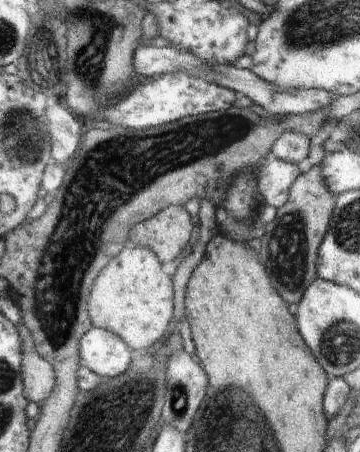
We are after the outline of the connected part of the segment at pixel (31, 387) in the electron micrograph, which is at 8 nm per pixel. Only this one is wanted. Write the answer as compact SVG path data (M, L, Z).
M23 324L19 329L23 338L23 351L25 352L22 362L25 393L29 396L30 401L39 402L47 399L55 388L56 372L44 357L40 357L35 352L35 345L31 340L30 332L27 332Z

